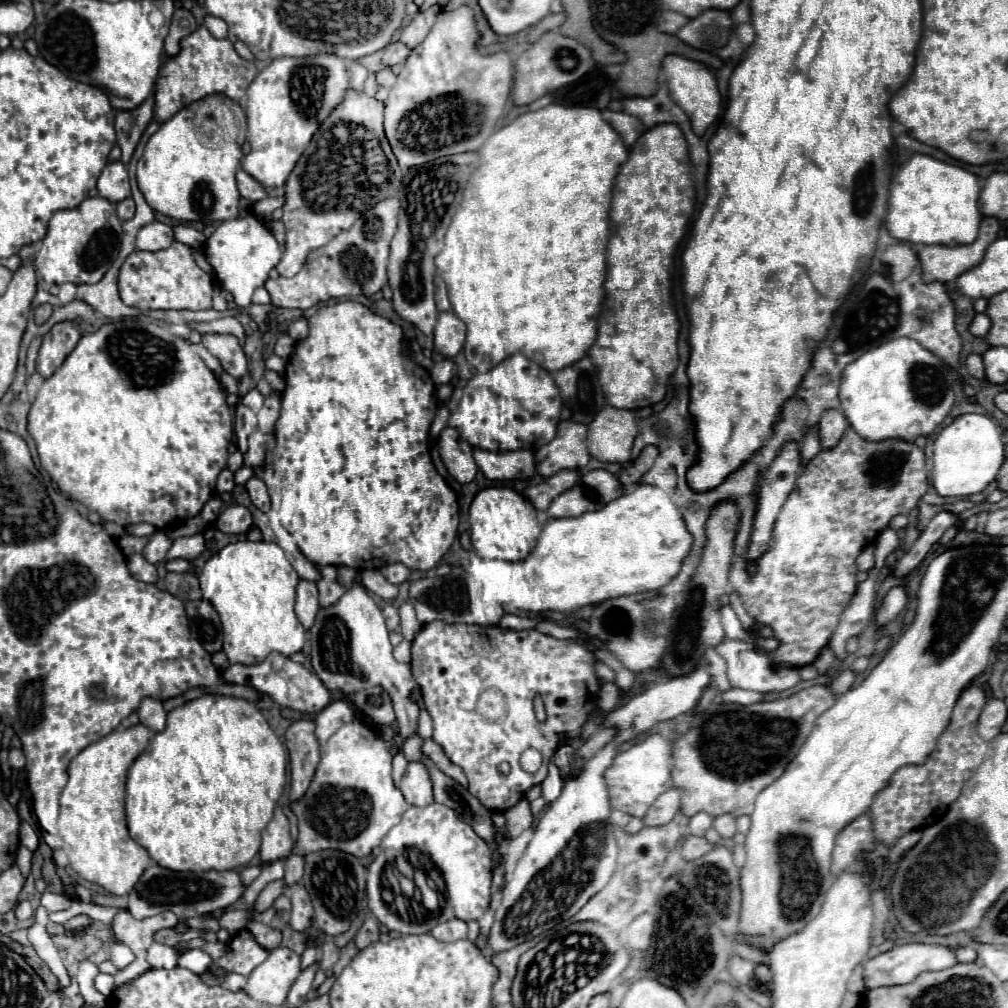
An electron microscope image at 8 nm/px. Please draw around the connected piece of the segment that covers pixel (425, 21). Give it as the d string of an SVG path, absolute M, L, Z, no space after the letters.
M435 4L435 6L431 6L429 10L419 12L419 14L401 30L399 40L401 40L407 48L413 50L413 48L415 48L417 44L421 44L423 38L429 34L429 30L431 30L431 26L433 26L439 10L441 10L441 6Z

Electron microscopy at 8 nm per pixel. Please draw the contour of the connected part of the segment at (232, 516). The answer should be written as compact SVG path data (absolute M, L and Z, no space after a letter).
M233 504L219 514L215 526L225 534L245 534L253 526L253 518L245 506Z

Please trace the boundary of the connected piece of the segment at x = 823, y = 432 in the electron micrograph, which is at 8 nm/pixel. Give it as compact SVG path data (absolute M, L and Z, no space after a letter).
M829 408L823 412L821 420L819 420L819 436L821 436L821 448L825 446L835 446L839 442L839 438L843 436L843 432L847 430L849 422L847 418L837 410L837 408Z

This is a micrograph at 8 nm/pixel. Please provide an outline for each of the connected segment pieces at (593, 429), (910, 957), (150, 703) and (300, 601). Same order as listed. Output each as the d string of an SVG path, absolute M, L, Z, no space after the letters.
M605 406L589 424L589 454L601 462L627 462L635 436L637 422L633 412Z
M905 944L895 946L889 952L883 952L871 960L865 962L865 986L867 988L879 988L879 986L895 986L895 984L907 984L915 980L921 972L927 970L945 970L957 964L955 950L949 946L939 944Z
M155 698L141 700L141 706L137 710L139 722L147 726L153 732L161 732L166 725L167 712L163 710L163 704Z
M301 580L297 586L297 604L295 604L295 614L303 628L309 632L315 616L319 612L319 602L317 602L317 586L313 582Z

